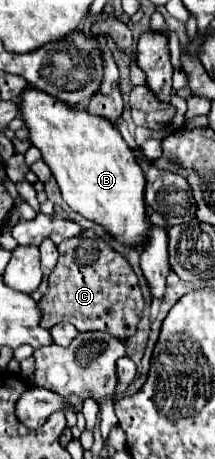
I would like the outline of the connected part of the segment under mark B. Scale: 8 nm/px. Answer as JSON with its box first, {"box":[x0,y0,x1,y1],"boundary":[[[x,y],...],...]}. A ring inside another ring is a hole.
{"box":[19,88,151,248],"boundary":[[[35,88],[23,92],[19,108],[29,128],[29,140],[41,150],[69,208],[101,224],[121,244],[143,248],[151,228],[143,198],[145,174],[119,130],[109,120],[89,114],[85,108],[57,102],[53,96]]]}

